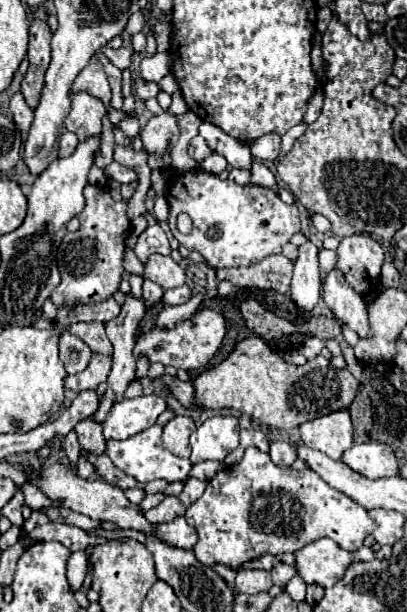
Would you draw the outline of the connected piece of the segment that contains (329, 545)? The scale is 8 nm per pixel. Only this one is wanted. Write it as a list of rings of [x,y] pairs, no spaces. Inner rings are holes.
[[[318,539],[302,547],[296,555],[298,575],[308,583],[316,583],[322,587],[330,587],[344,577],[344,571],[354,561],[352,551],[344,551],[332,539]]]

